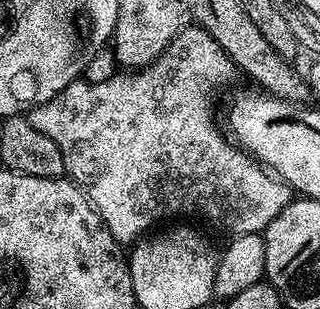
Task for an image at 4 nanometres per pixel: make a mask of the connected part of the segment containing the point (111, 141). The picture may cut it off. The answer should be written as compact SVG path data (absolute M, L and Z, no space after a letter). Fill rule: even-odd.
M187 26L170 42L167 50L163 50L163 54L159 54L159 58L155 58L155 62L151 62L145 68L122 71L120 74L107 78L107 82L91 84L84 78L75 79L63 90L59 90L55 98L51 98L45 104L38 104L28 113L27 119L31 122L31 126L35 126L35 130L43 130L43 134L47 134L47 138L51 138L55 146L59 146L68 179L84 192L90 204L93 205L93 209L99 214L99 218L107 226L107 230L111 230L117 243L122 246L132 245L142 239L152 229L149 228L152 224L167 219L172 212L178 212L181 216L201 215L207 223L214 224L215 227L222 228L223 231L233 236L242 236L244 232L264 233L265 227L289 205L291 189L284 180L278 180L276 175L266 171L244 148L234 143L224 131L221 133L217 129L216 122L213 121L213 99L217 96L217 87L224 80L231 79L233 72L235 73L233 60L221 49L219 42L215 42L215 38L211 38L211 34L207 34L205 28Z

